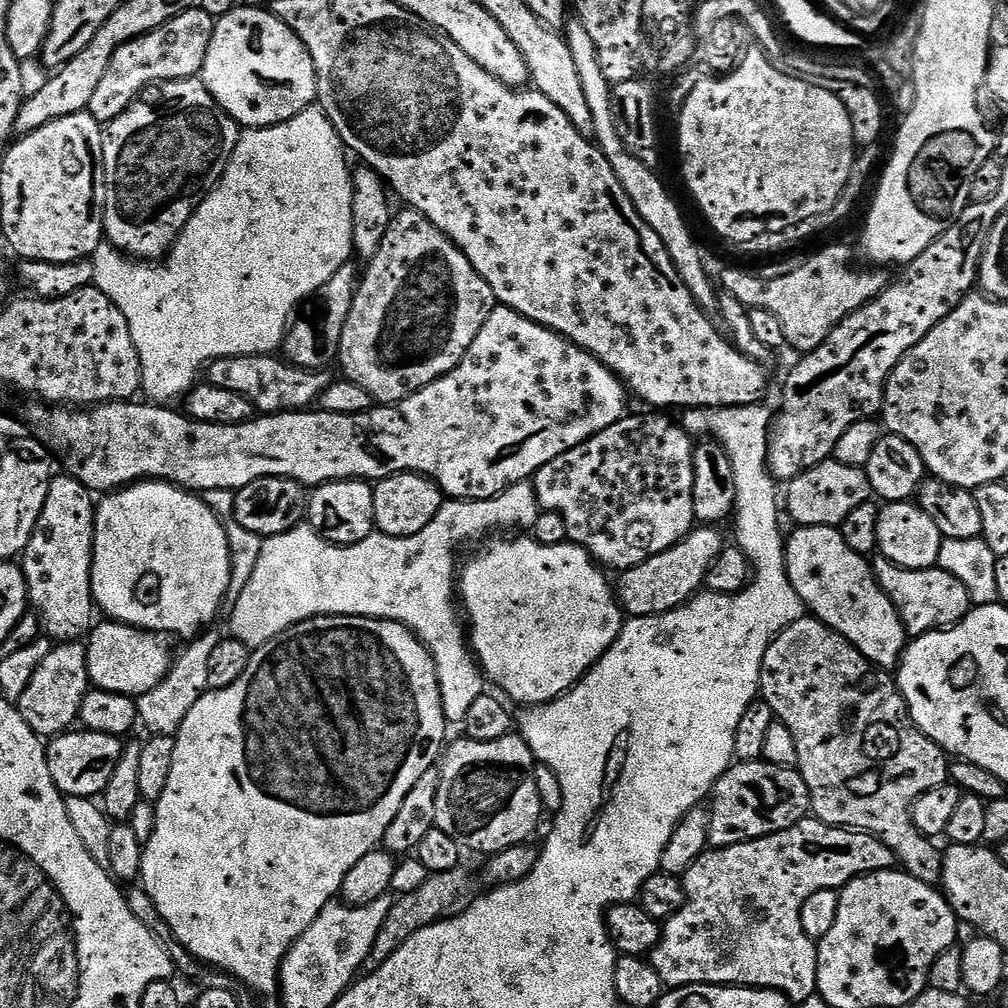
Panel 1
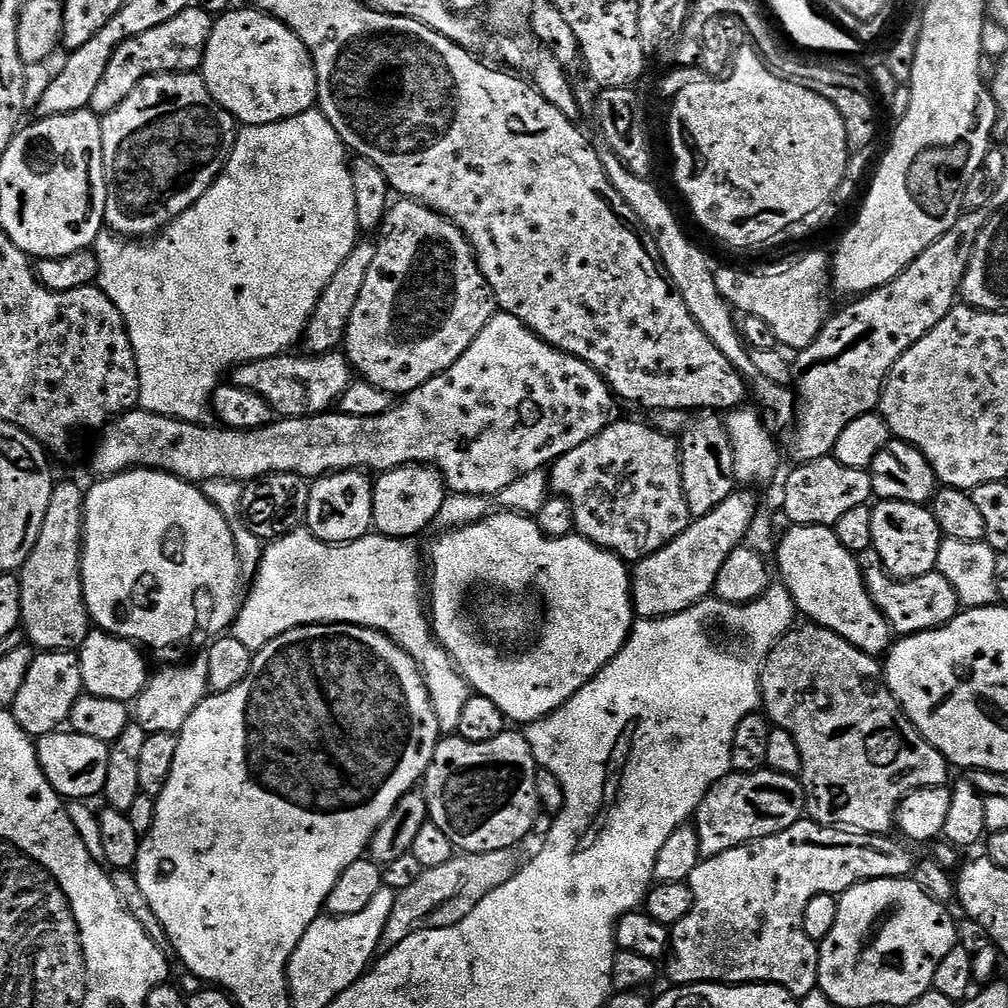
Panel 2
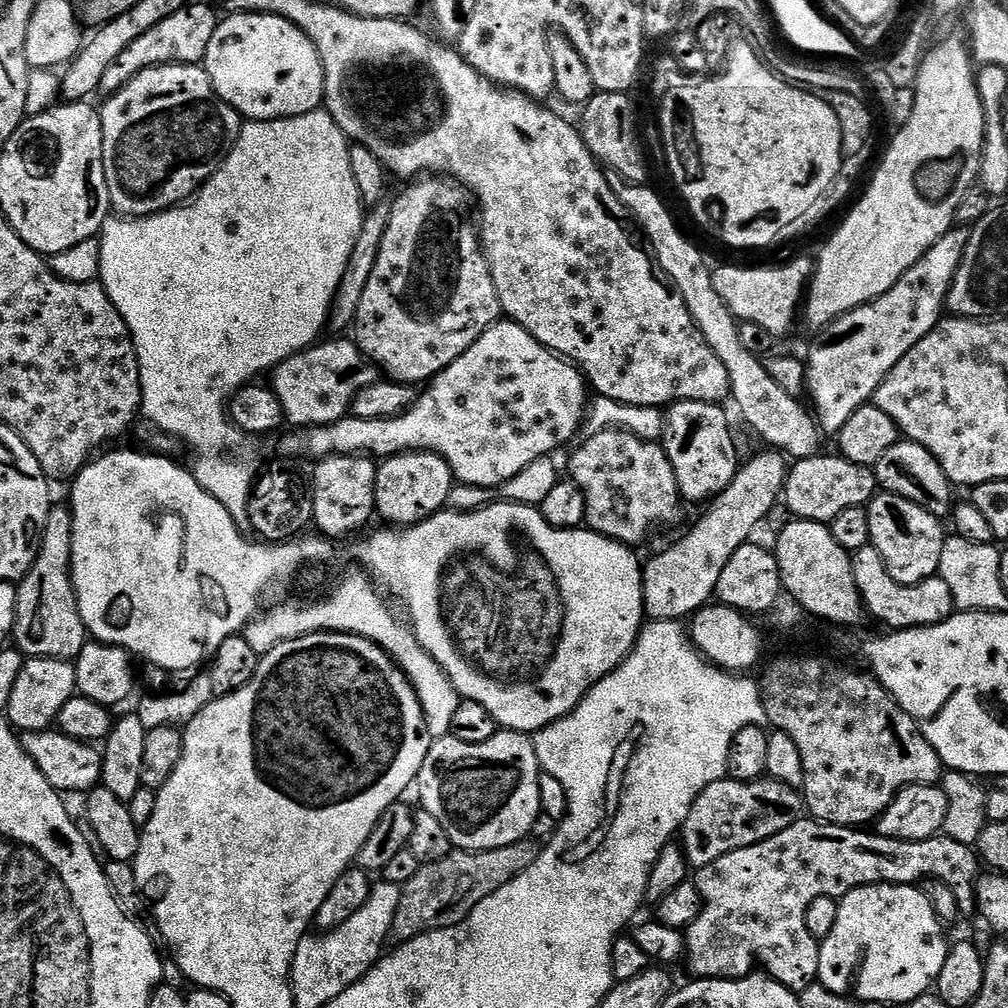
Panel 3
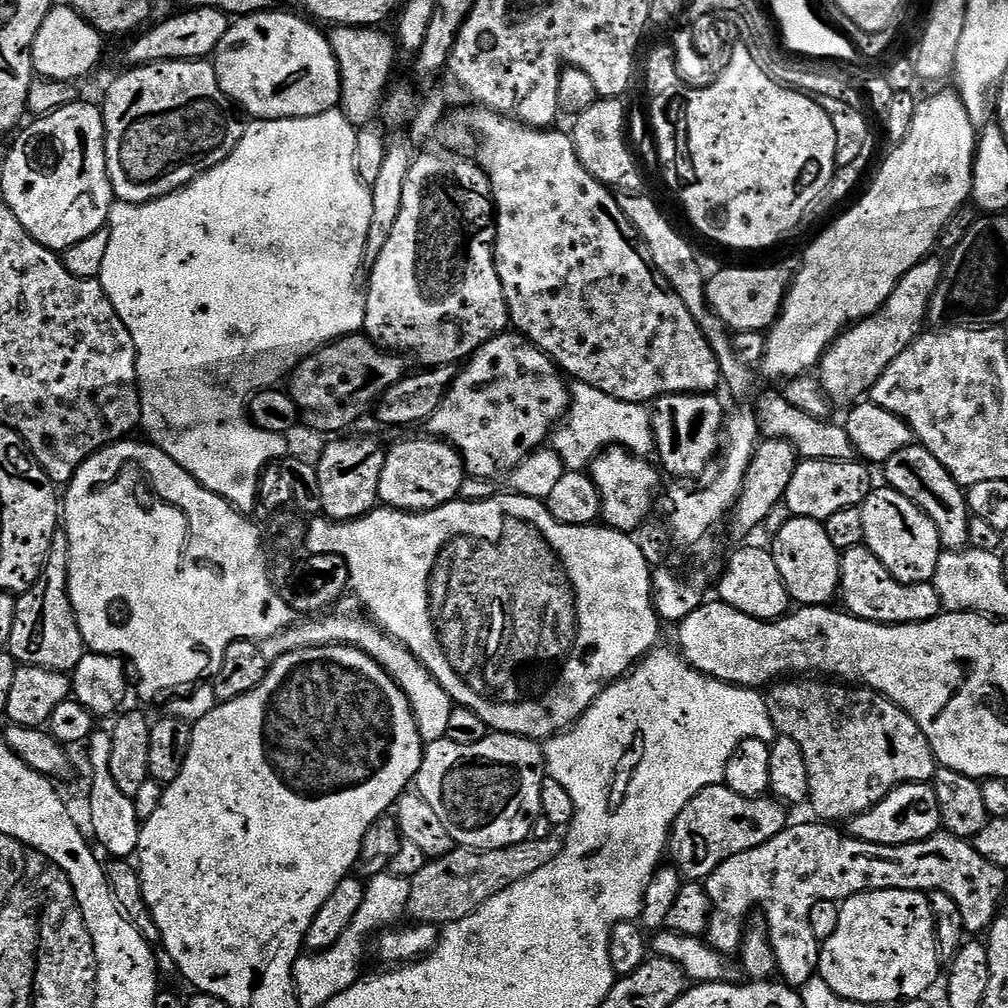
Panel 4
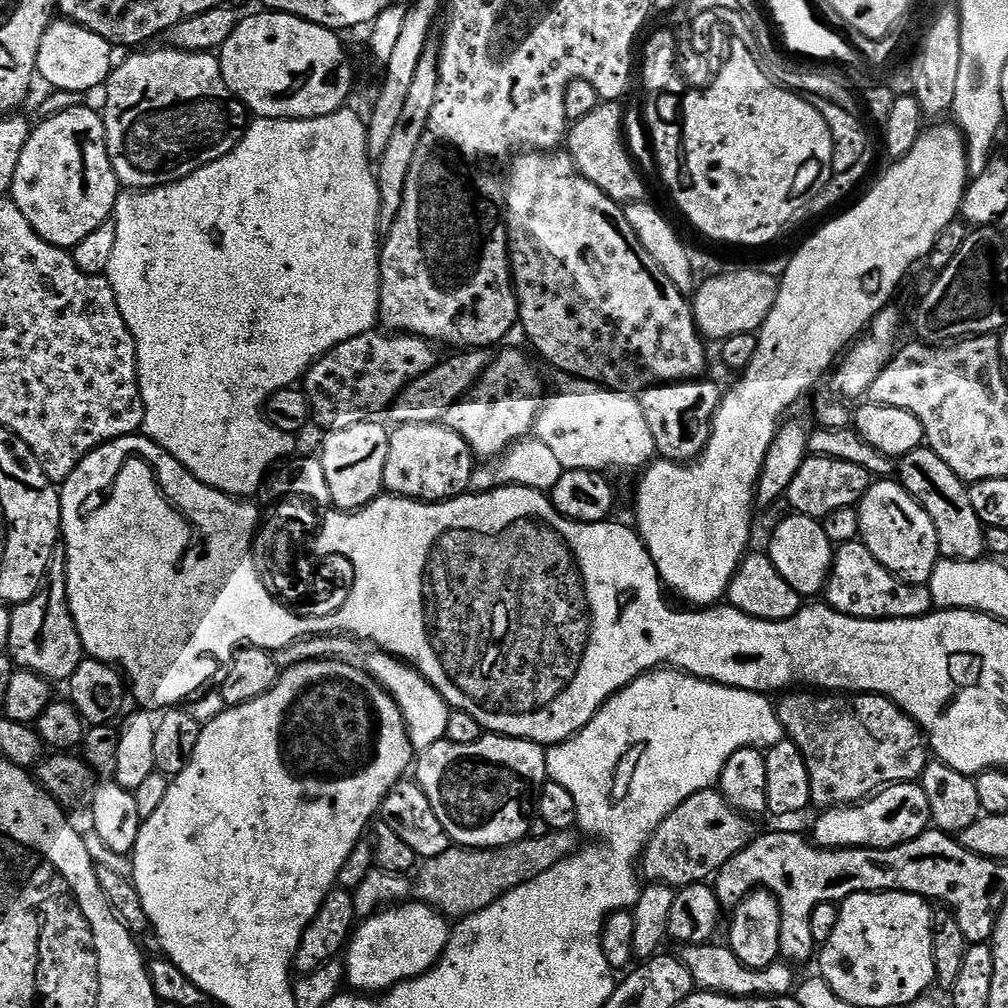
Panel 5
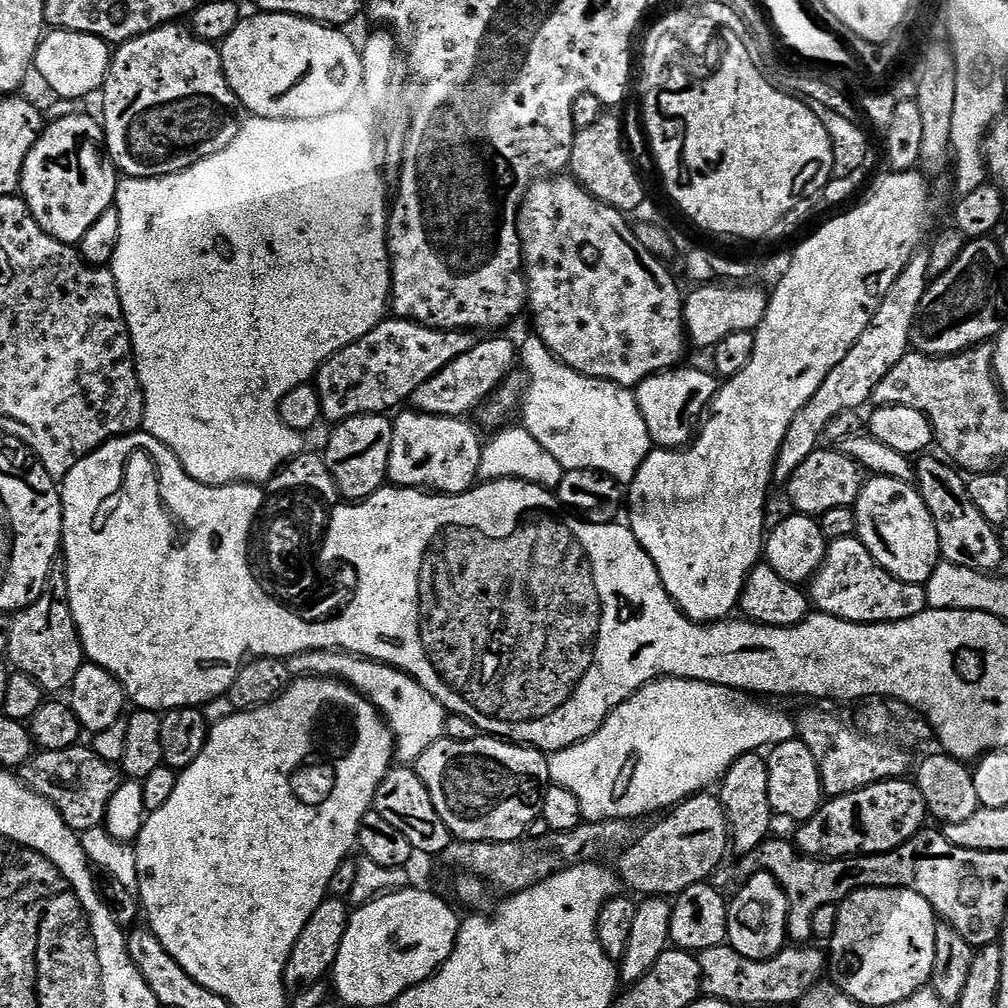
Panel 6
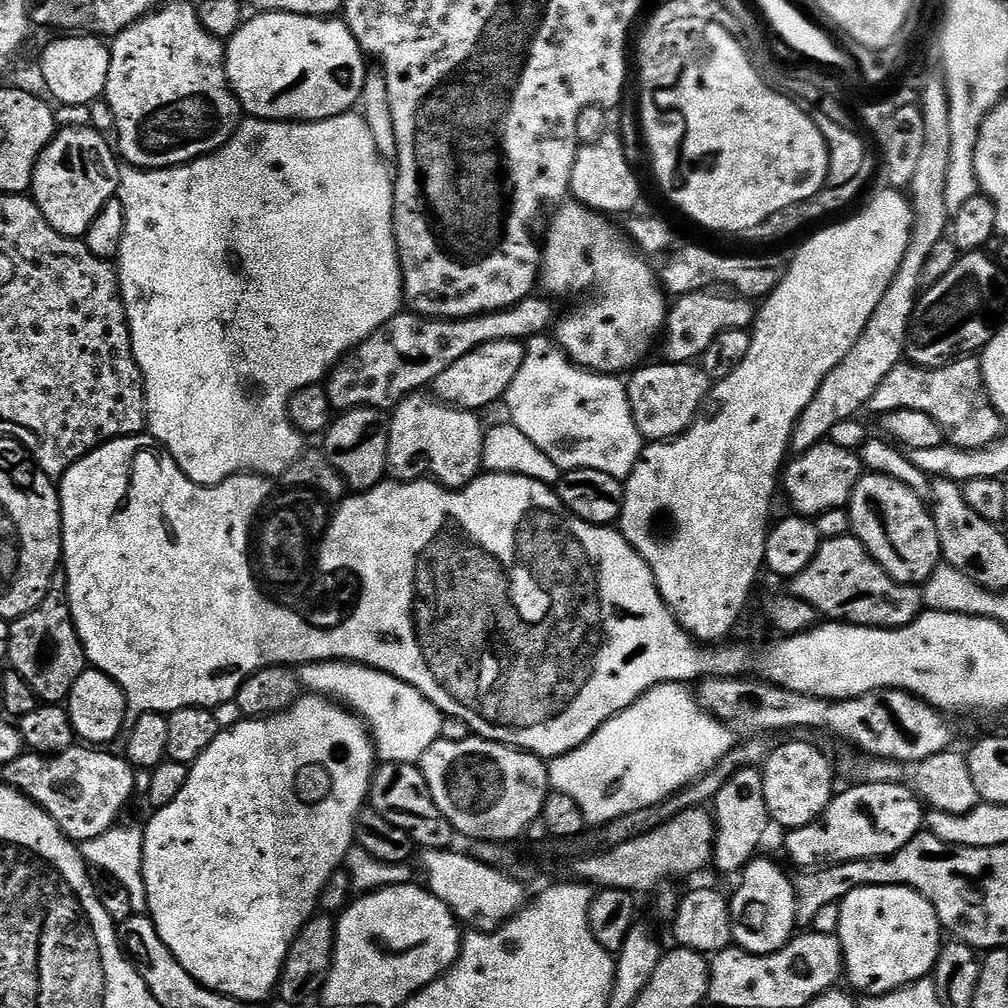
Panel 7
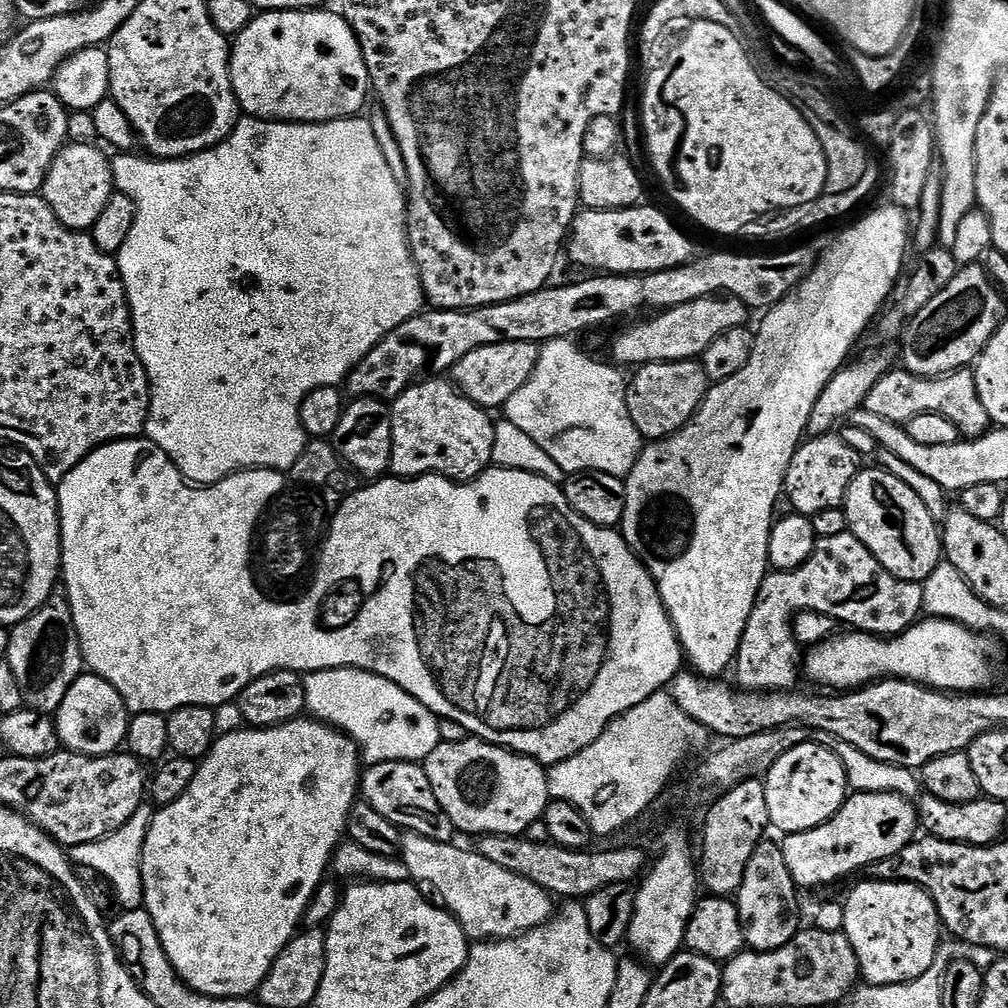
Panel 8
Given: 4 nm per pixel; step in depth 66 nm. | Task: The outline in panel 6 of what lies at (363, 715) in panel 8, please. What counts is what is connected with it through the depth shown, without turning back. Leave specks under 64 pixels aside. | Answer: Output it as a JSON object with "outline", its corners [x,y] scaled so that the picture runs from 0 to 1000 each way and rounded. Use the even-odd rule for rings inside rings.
{"outline":[[[318,645],[301,647],[287,651],[284,655],[287,668],[300,671],[328,671],[340,675],[348,683],[354,683],[360,690],[368,694],[385,722],[389,725],[391,750],[397,756],[412,756],[428,738],[440,730],[442,704],[417,678],[404,667],[396,667],[388,659],[379,659],[376,655],[366,655],[359,651],[350,651],[347,647],[336,645]]]}

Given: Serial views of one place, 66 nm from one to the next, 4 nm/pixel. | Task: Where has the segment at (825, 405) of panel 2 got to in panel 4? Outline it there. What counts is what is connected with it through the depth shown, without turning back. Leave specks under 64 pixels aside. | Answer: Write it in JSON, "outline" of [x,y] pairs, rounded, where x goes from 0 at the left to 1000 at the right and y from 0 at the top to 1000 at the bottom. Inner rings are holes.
{"outline":[[[925,257],[913,258],[906,266],[899,268],[869,313],[838,325],[818,347],[812,362],[812,376],[822,398],[845,396],[849,399],[856,394],[853,393],[856,389],[857,392],[864,390],[867,379],[871,379],[879,363],[883,363],[883,359],[887,359],[887,355],[891,355],[891,351],[895,351],[895,347],[899,347],[918,328],[921,302],[927,288],[931,288],[938,264],[936,257]]]}

